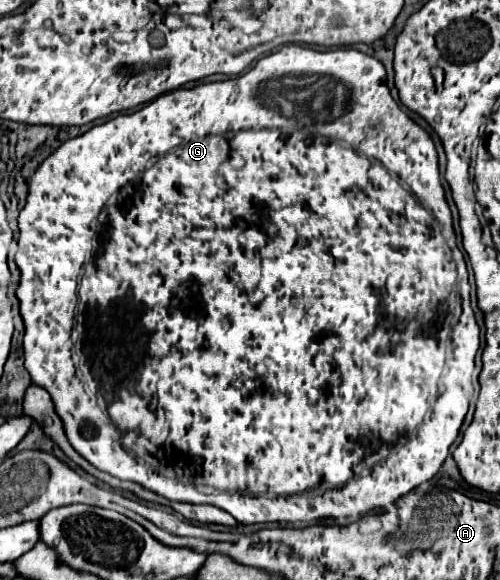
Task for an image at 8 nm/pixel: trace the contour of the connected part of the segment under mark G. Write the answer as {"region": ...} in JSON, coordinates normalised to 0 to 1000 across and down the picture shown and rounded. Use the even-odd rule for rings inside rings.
{"region":[[[568,78],[564,84],[532,95],[528,102],[520,102],[504,119],[496,119],[484,133],[476,136],[452,136],[452,140],[420,140],[420,143],[400,143],[384,153],[356,153],[356,157],[340,157],[340,160],[328,160],[320,164],[316,171],[308,171],[304,178],[296,178],[292,184],[268,191],[268,195],[256,195],[256,198],[236,198],[204,216],[192,216],[184,219],[180,226],[172,226],[168,233],[160,236],[148,236],[148,240],[136,240],[124,253],[116,253],[68,298],[64,312],[60,312],[60,329],[56,329],[56,350],[52,357],[40,364],[40,374],[36,374],[36,391],[40,391],[40,412],[36,412],[36,436],[32,436],[32,457],[40,460],[44,467],[44,481],[40,481],[40,495],[32,498],[32,509],[40,516],[40,543],[48,550],[48,619],[52,619],[52,636],[64,650],[64,660],[88,667],[100,681],[104,681],[104,691],[112,698],[112,712],[120,716],[124,729],[128,729],[128,743],[136,750],[136,760],[144,764],[144,771],[164,784],[172,788],[184,802],[192,802],[196,809],[228,819],[228,822],[240,822],[240,826],[252,826],[252,829],[268,829],[268,833],[280,833],[288,836],[292,843],[340,860],[340,864],[364,864],[364,867],[400,867],[400,871],[428,871],[428,874],[440,874],[448,881],[456,881],[476,902],[552,902],[552,898],[568,898],[568,902],[620,902],[628,895],[644,895],[644,891],[668,891],[668,895],[680,895],[680,891],[696,891],[696,895],[720,895],[728,888],[746,884],[768,884],[788,872],[788,866],[796,857],[804,857],[808,850],[824,847],[864,826],[880,802],[888,798],[892,784],[896,784],[896,774],[900,767],[912,760],[916,747],[920,747],[920,736],[924,736],[924,726],[928,726],[928,716],[936,712],[936,695],[940,695],[940,667],[944,667],[944,640],[948,640],[948,612],[956,605],[956,578],[960,578],[960,564],[952,557],[952,543],[940,529],[940,490],[936,483],[936,467],[932,453],[928,453],[928,441],[914,424],[914,410],[904,391],[904,367],[900,367],[900,357],[892,350],[892,340],[888,340],[888,326],[884,326],[884,316],[880,316],[880,295],[876,295],[876,264],[868,257],[868,243],[864,236],[836,216],[828,212],[808,191],[804,184],[784,171],[780,164],[780,153],[772,150],[772,122],[768,122],[768,112],[744,98],[744,95],[732,95],[724,88],[712,88],[712,84],[668,84],[668,88],[628,88],[620,81],[604,81],[604,78]],[[680,243],[688,243],[684,250],[688,253],[700,253],[700,257],[664,257],[664,250],[680,250]],[[160,502],[176,502],[176,519],[168,519],[168,512],[160,512]],[[144,547],[148,547],[148,567],[152,567],[152,578],[156,588],[144,591],[140,584],[140,571],[144,571]],[[156,591],[156,602],[168,605],[172,612],[172,622],[176,622],[176,636],[188,650],[188,660],[192,660],[192,647],[196,647],[196,660],[192,660],[192,688],[180,691],[180,684],[172,681],[168,674],[168,664],[156,657],[152,643],[148,643],[148,626],[144,626],[144,602],[148,595]],[[800,609],[816,609],[812,616],[812,626],[796,626],[796,612]],[[308,640],[320,640],[324,647],[316,647],[320,657],[304,657],[300,660],[300,647],[308,647]],[[856,705],[864,709],[864,719],[856,726],[848,726]]]}

